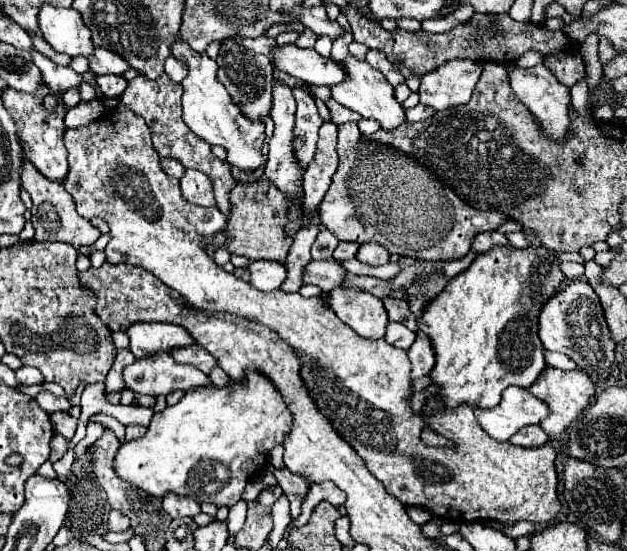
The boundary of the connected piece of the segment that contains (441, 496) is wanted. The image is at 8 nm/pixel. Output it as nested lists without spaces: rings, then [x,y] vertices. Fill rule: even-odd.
[[[119,103],[117,109],[111,109],[109,113],[103,113],[103,117],[101,117],[99,121],[95,121],[95,123],[91,123],[91,125],[85,125],[85,127],[67,129],[67,131],[65,131],[65,147],[67,147],[67,151],[69,151],[69,177],[65,179],[65,185],[63,185],[63,187],[65,187],[65,191],[73,197],[75,205],[77,205],[77,213],[79,213],[81,217],[101,217],[101,219],[107,221],[109,229],[111,229],[111,241],[109,241],[109,245],[105,247],[107,261],[113,263],[113,265],[115,265],[115,263],[131,263],[131,265],[141,265],[141,267],[149,269],[153,275],[157,275],[157,279],[161,279],[161,281],[163,281],[165,285],[169,285],[171,289],[179,291],[179,293],[181,293],[193,307],[197,307],[197,309],[203,309],[203,311],[229,311],[229,313],[233,313],[233,315],[239,315],[239,317],[245,317],[245,319],[253,319],[255,323],[261,323],[261,325],[269,327],[271,331],[279,333],[279,337],[281,337],[287,345],[291,345],[293,351],[295,351],[295,355],[299,357],[299,361],[301,361],[301,379],[303,379],[303,383],[305,383],[309,395],[313,397],[317,409],[329,419],[329,423],[335,427],[335,431],[337,431],[337,433],[363,457],[363,461],[367,463],[367,467],[369,467],[369,471],[373,473],[373,477],[375,477],[377,481],[383,483],[383,487],[385,487],[385,491],[387,491],[389,495],[393,495],[395,499],[399,499],[403,505],[423,507],[423,509],[427,509],[431,515],[443,517],[443,519],[447,519],[447,521],[457,521],[457,519],[459,519],[459,521],[491,521],[491,519],[497,519],[497,521],[505,521],[505,523],[515,523],[515,521],[527,519],[527,521],[533,521],[533,523],[547,523],[547,521],[551,521],[551,519],[559,513],[559,509],[561,509],[561,503],[559,503],[559,497],[557,497],[557,483],[559,483],[559,479],[557,479],[557,471],[555,471],[555,455],[557,455],[557,453],[555,453],[555,449],[553,449],[549,443],[543,445],[543,447],[535,447],[535,449],[523,449],[523,447],[517,447],[517,445],[513,445],[513,443],[509,443],[509,441],[505,441],[505,443],[495,441],[495,439],[491,439],[491,437],[477,425],[471,407],[463,405],[463,407],[457,407],[457,409],[453,409],[453,411],[441,411],[441,407],[437,405],[437,399],[431,397],[431,399],[427,399],[427,403],[429,403],[433,409],[437,409],[437,411],[435,411],[435,415],[429,419],[429,425],[431,425],[437,433],[441,433],[441,435],[445,435],[447,439],[451,439],[451,441],[455,443],[455,449],[441,449],[441,447],[427,447],[427,445],[423,445],[421,439],[419,439],[419,433],[421,433],[421,429],[423,429],[423,417],[411,413],[409,399],[407,399],[407,397],[411,395],[411,381],[409,381],[411,363],[409,363],[407,351],[389,345],[385,339],[365,339],[365,337],[357,335],[353,329],[349,329],[349,327],[333,313],[331,307],[325,305],[325,301],[323,301],[321,297],[303,297],[301,293],[285,293],[283,289],[275,289],[275,291],[265,293],[265,291],[259,291],[259,289],[255,289],[253,285],[245,283],[243,279],[235,277],[233,273],[227,273],[223,267],[219,267],[219,265],[207,255],[207,251],[205,251],[205,247],[203,247],[203,239],[222,230],[226,225],[227,217],[225,217],[217,207],[199,207],[199,205],[189,203],[189,201],[181,195],[179,179],[169,177],[169,175],[163,173],[161,167],[159,167],[159,155],[157,155],[157,151],[153,149],[151,131],[149,131],[147,123],[145,123],[141,117],[137,117],[131,109],[125,109],[125,105]]]

